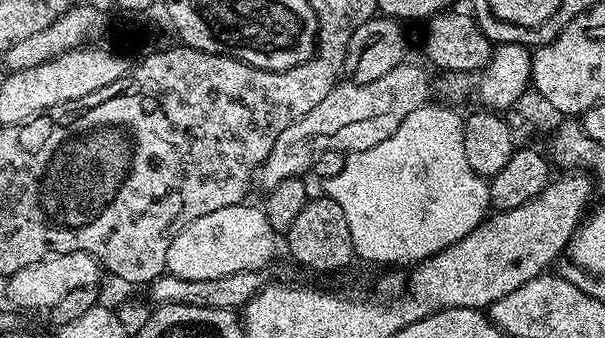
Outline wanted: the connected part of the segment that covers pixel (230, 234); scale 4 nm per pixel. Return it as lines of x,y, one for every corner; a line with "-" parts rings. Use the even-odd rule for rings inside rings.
249,202
235,206
223,206
223,210
211,210
203,218
195,218
171,242
165,263
168,275
191,278
191,282
203,282
203,278
227,278
227,274
239,274
239,270
265,270
277,252
278,233
271,230
264,211
252,208

